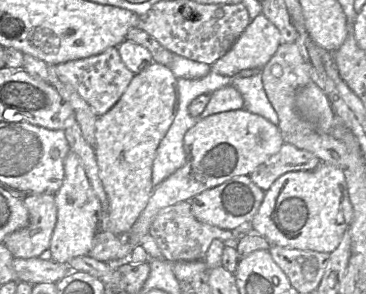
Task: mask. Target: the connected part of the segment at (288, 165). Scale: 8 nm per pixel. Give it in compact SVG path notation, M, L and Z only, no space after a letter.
M285 142L281 149L252 173L252 181L265 192L283 174L291 171L310 171L321 165L322 161L313 153Z

